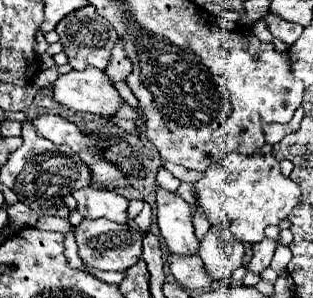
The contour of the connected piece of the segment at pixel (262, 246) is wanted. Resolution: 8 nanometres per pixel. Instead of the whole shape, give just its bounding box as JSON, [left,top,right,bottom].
[246,239,278,273]

